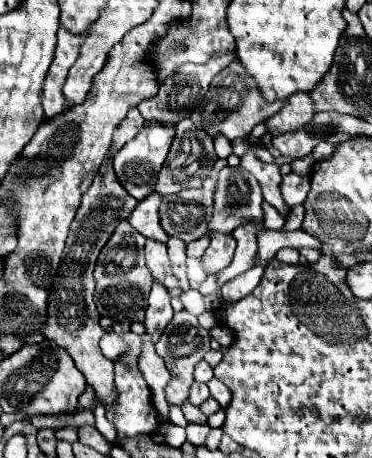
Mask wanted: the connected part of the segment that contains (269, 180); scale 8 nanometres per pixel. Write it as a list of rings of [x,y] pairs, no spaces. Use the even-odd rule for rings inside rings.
[[[250,147],[248,153],[242,157],[242,163],[240,163],[244,169],[248,169],[260,183],[262,187],[262,195],[264,199],[268,199],[268,203],[272,203],[272,207],[276,207],[282,215],[288,215],[290,207],[282,201],[280,197],[280,181],[282,181],[282,175],[280,175],[280,169],[278,165],[270,165],[270,163],[262,163],[258,157],[256,157],[256,149]]]

